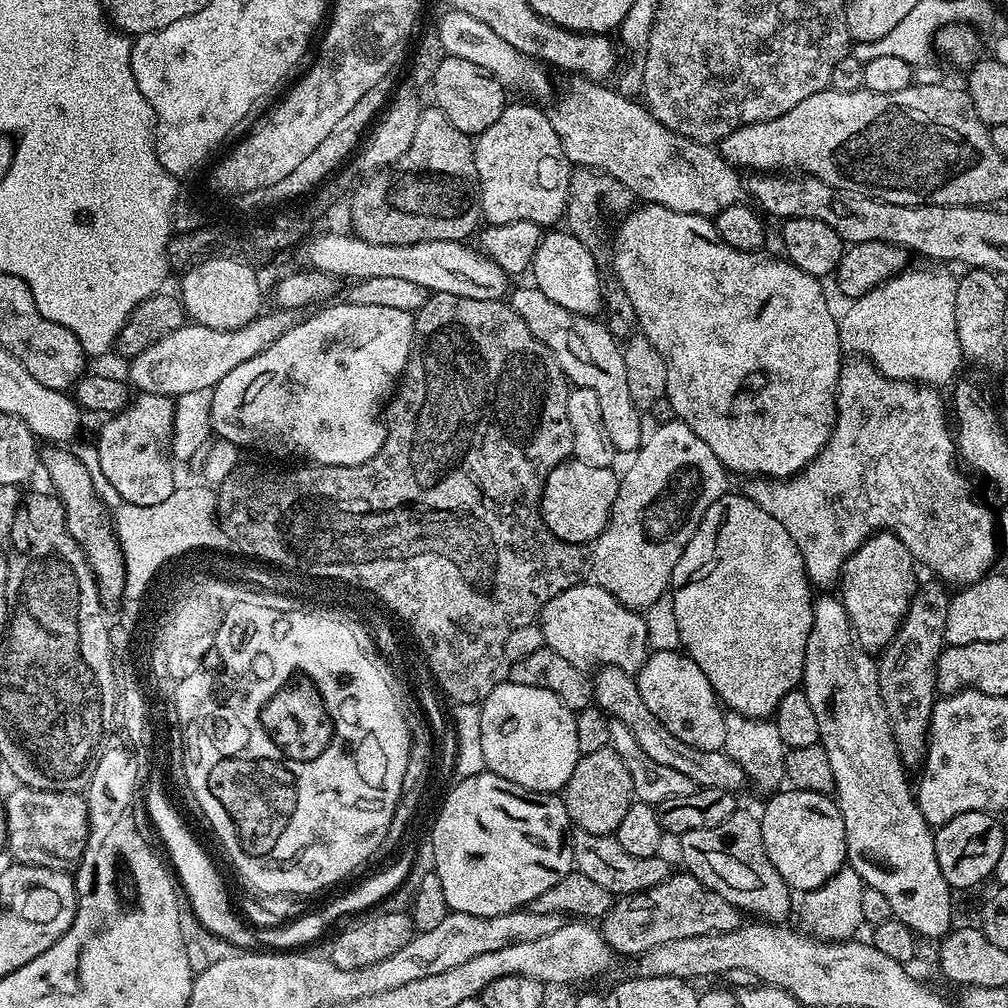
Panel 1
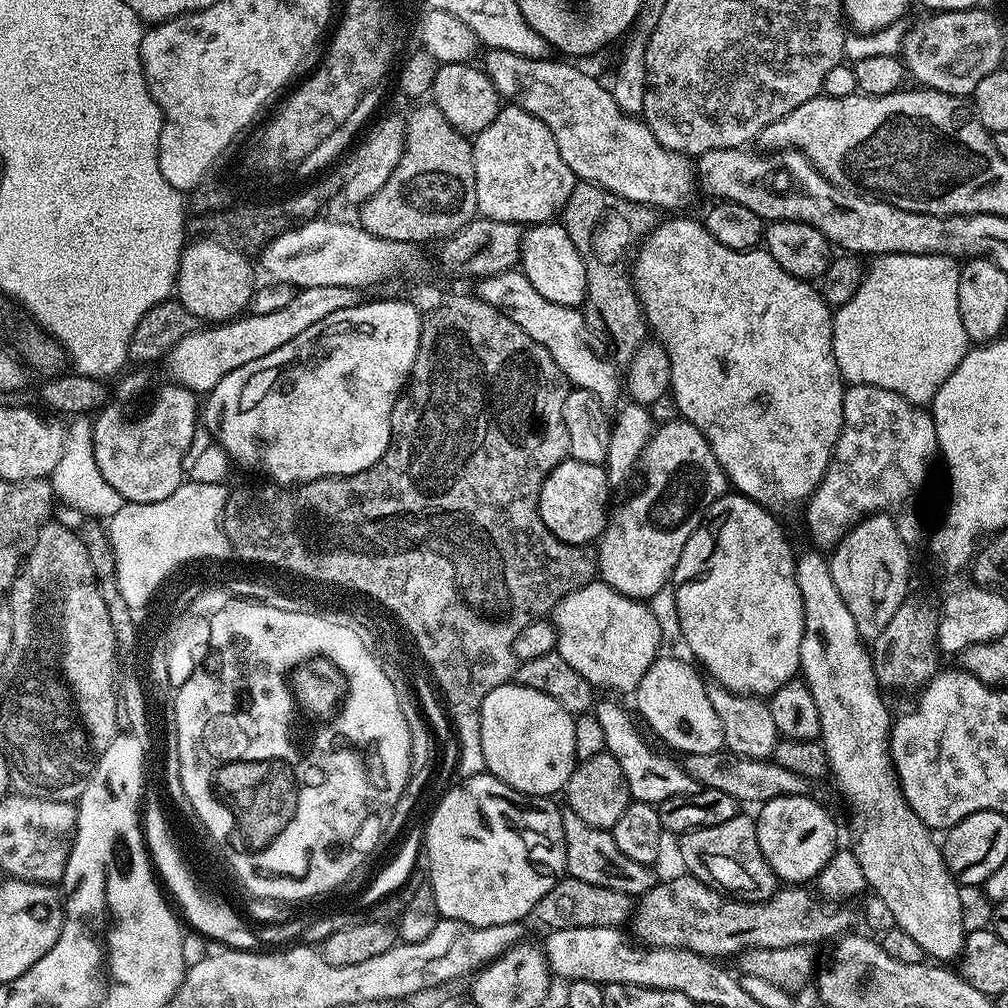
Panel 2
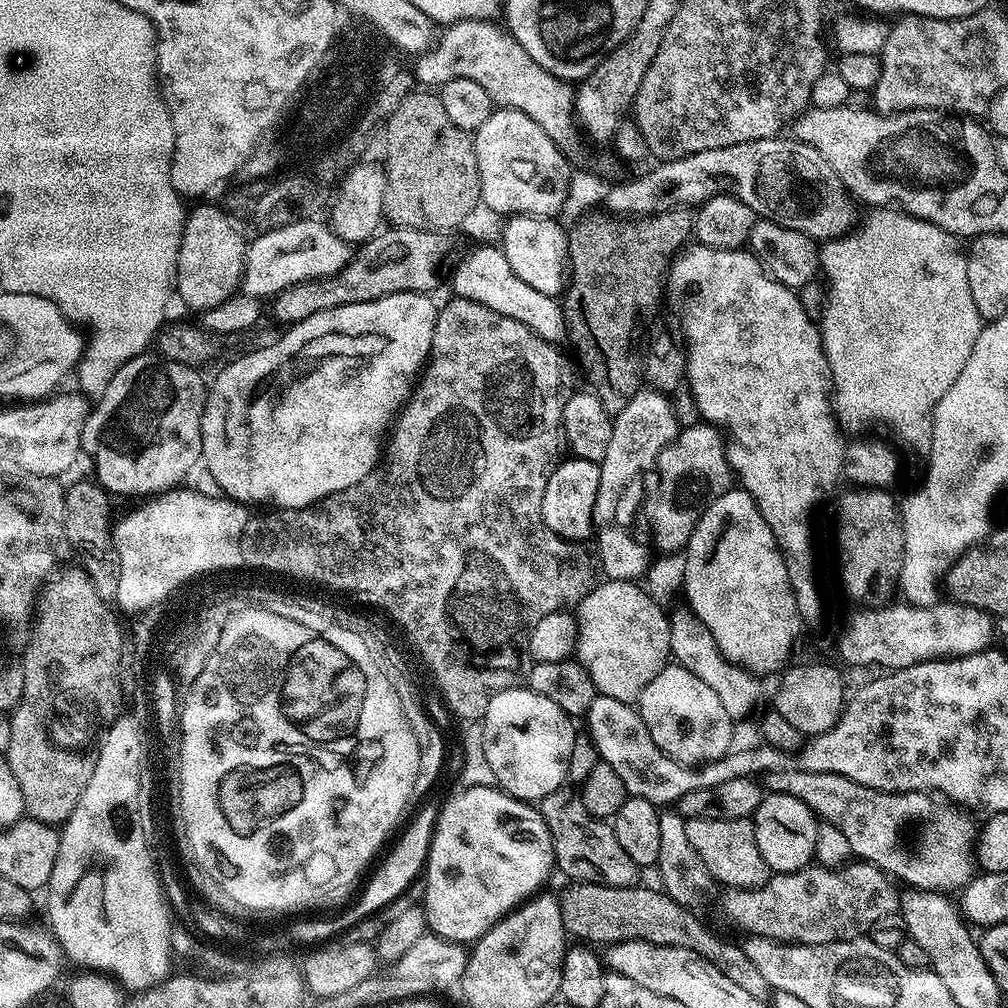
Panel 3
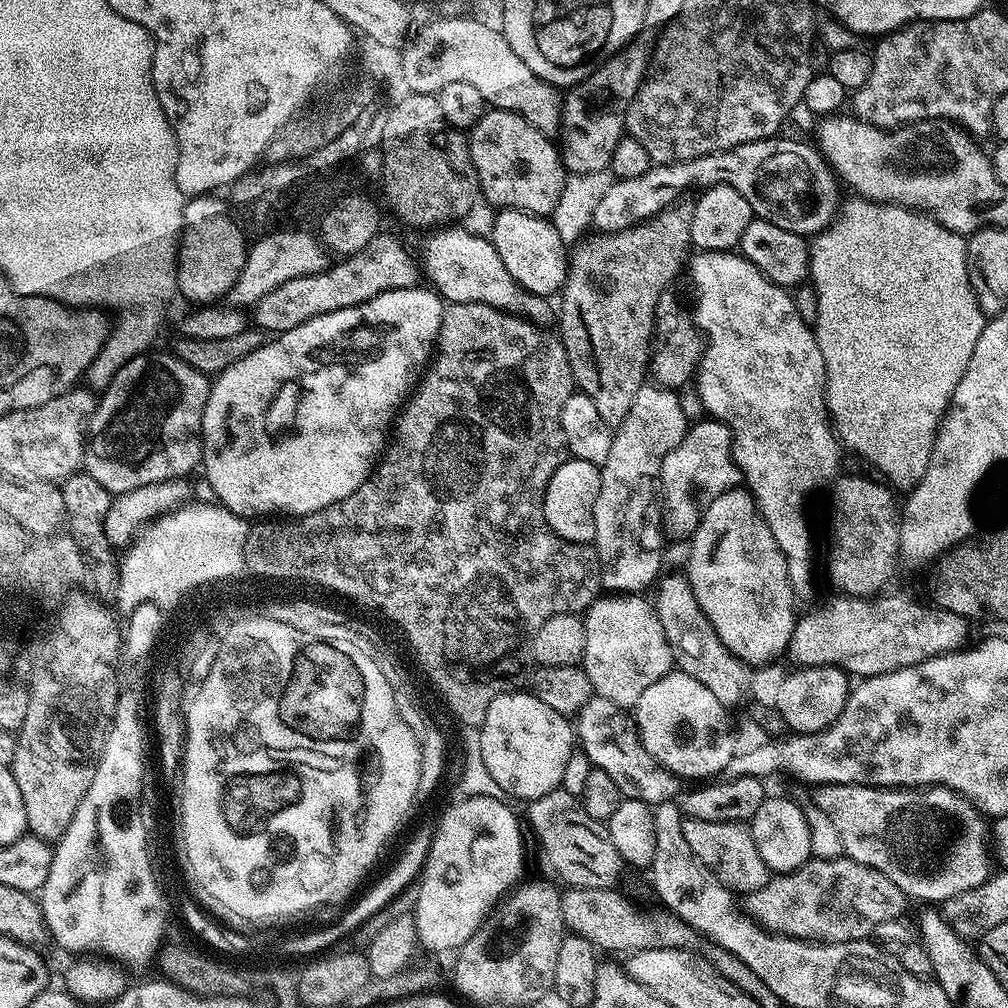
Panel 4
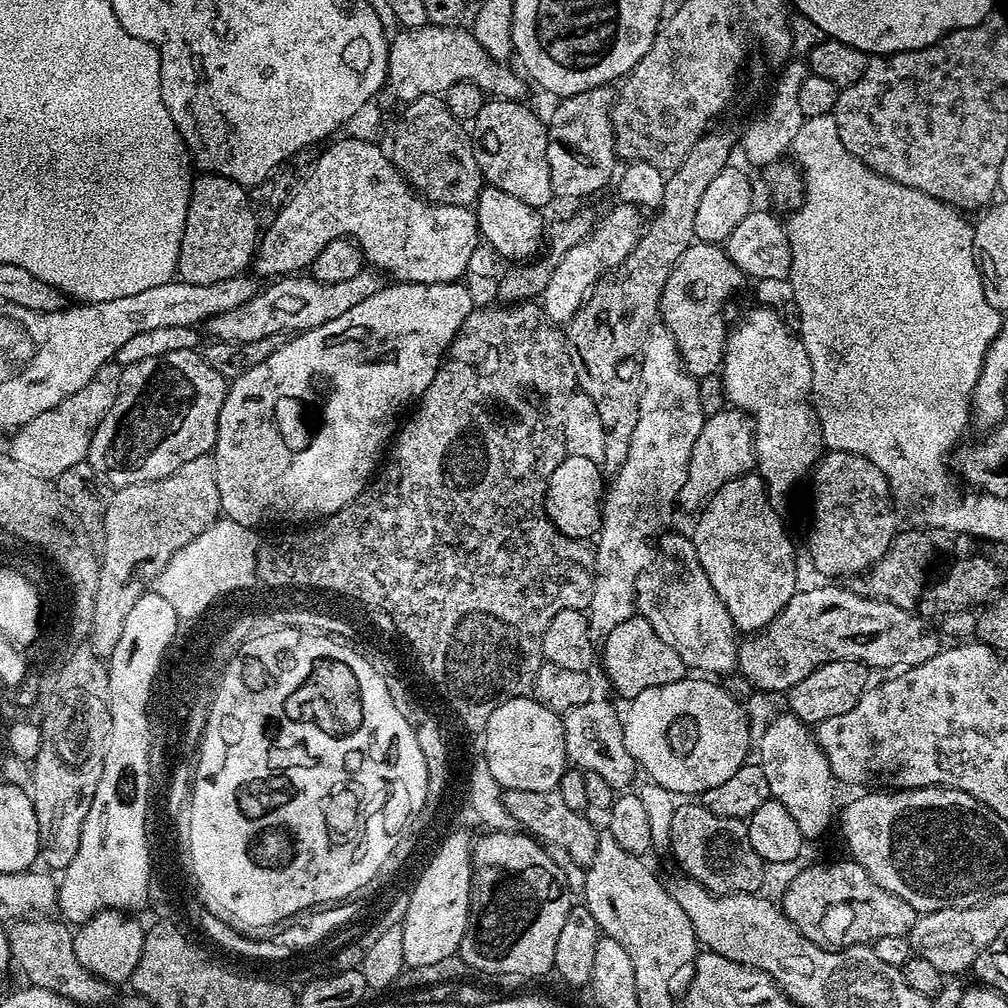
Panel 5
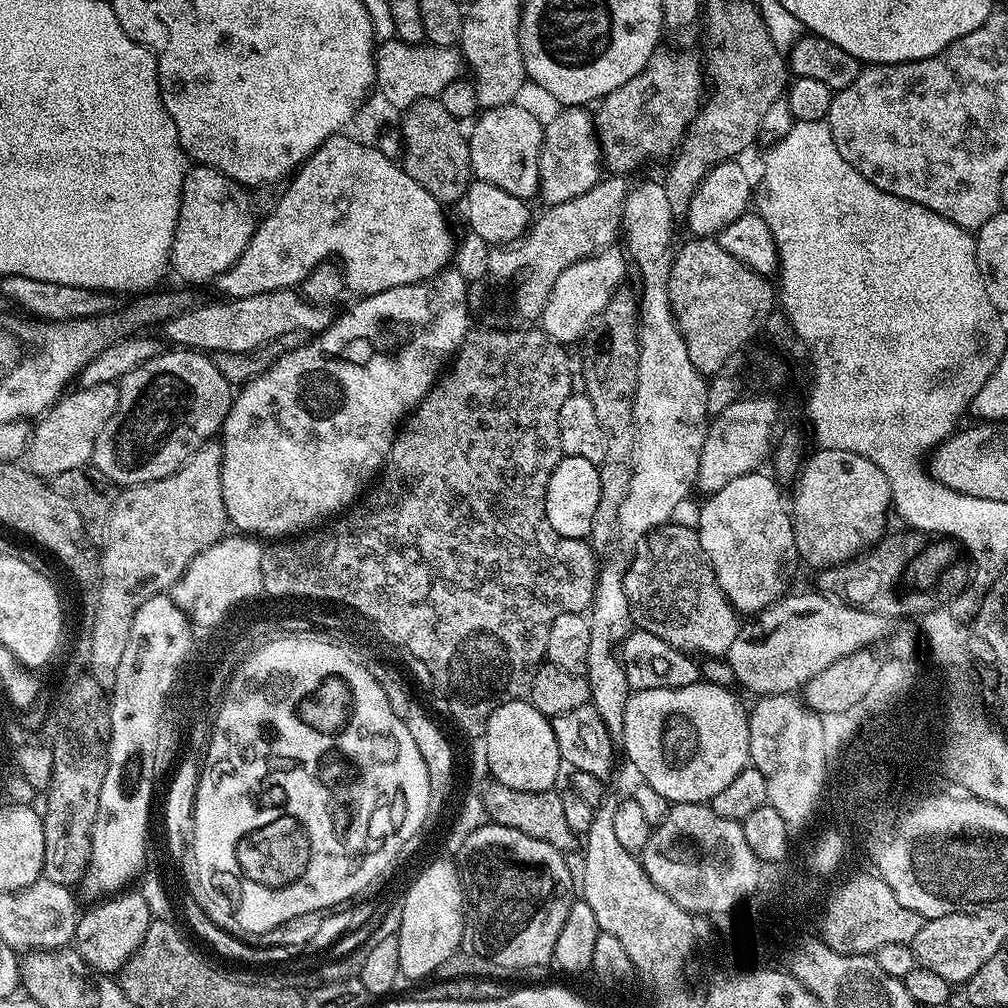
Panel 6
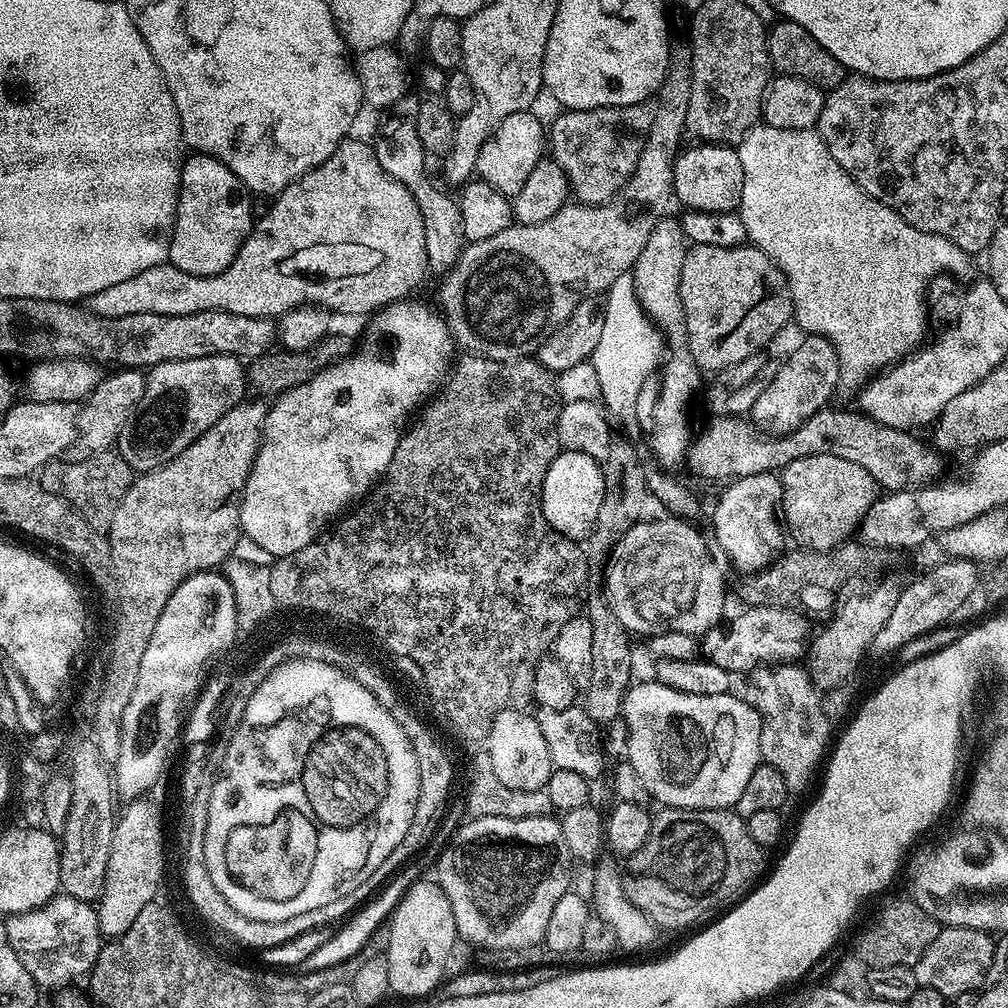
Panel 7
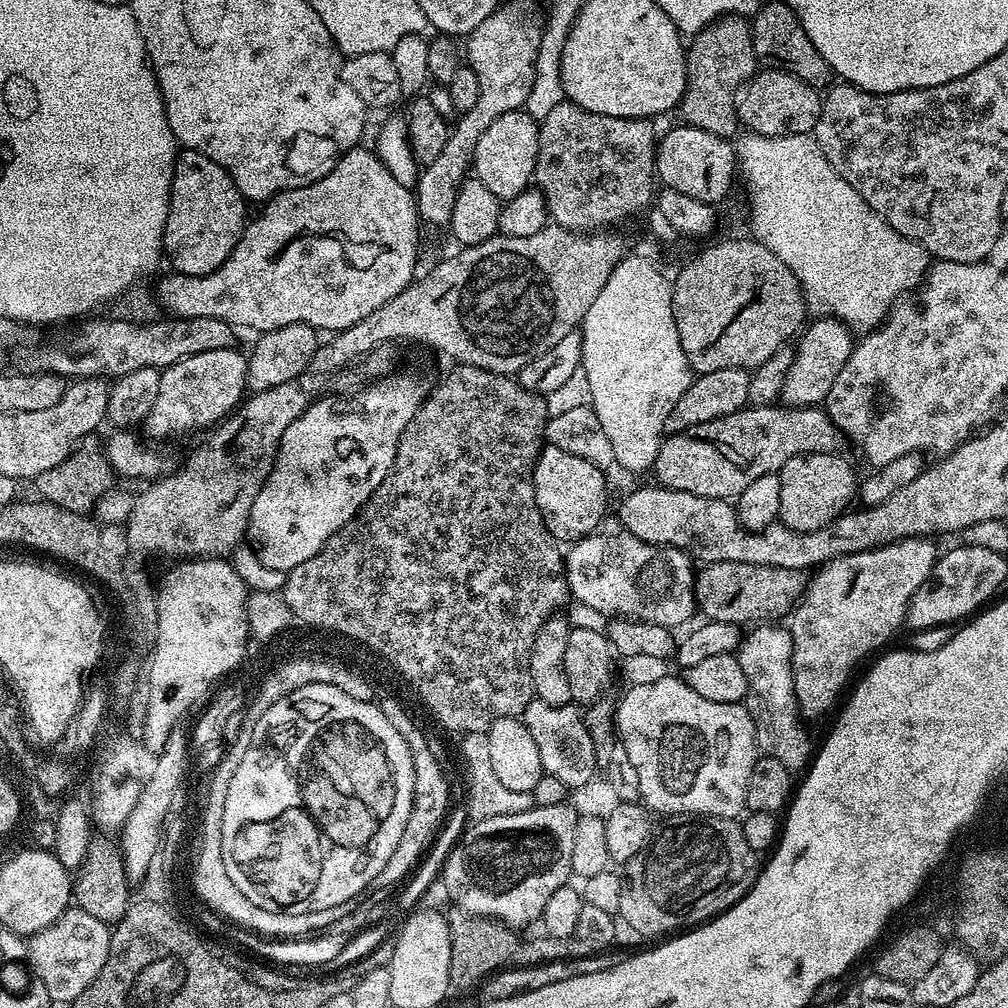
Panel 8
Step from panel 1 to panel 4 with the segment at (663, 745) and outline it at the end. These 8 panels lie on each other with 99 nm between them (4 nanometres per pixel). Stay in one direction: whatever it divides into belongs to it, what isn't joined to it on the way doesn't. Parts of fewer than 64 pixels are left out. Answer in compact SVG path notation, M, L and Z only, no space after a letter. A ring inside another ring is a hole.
M822 784L815 789L816 800L815 807L822 809L826 814L826 818L830 818L830 822L834 822L834 826L838 830L838 838L842 838L842 846L844 847L844 855L850 860L856 860L859 864L870 866L874 870L878 870L886 878L890 878L890 882L894 882L894 886L898 886L898 890L902 890L905 896L916 900L952 900L955 896L960 896L963 892L971 893L977 888L981 888L983 884L989 880L990 870L988 870L988 856L990 860L990 824L983 812L979 808L972 805L971 800L964 796L959 796L956 792L952 792L949 788L939 786L929 787L927 790L901 790L899 788L874 788L867 784Z

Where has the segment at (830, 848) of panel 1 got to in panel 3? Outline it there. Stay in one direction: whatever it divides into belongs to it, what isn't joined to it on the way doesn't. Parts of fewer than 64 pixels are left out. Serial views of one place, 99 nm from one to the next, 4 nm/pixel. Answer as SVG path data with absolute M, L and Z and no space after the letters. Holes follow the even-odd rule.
M784 792L765 795L760 801L754 817L758 850L766 858L773 873L797 872L813 863L816 854L816 830L818 817L801 800L787 796Z

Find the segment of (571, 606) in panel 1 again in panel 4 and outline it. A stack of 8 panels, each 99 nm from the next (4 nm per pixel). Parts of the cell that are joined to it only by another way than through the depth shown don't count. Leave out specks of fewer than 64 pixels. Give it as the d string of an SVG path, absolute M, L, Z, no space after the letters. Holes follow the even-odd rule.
M610 594L605 598L597 598L583 613L582 619L586 630L586 650L582 667L590 678L595 695L614 702L622 709L635 709L638 698L642 698L642 690L654 686L663 676L667 676L674 668L674 653L666 634L662 630L662 622L658 622L655 607L648 604L640 594Z

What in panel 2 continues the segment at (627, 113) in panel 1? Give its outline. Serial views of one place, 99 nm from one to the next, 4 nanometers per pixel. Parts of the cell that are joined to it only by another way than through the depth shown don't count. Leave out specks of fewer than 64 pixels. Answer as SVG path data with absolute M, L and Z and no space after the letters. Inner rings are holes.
M488 48L485 53L482 61L484 73L494 82L501 97L505 101L515 102L546 125L550 134L554 134L554 142L558 142L558 154L562 154L562 162L570 166L577 181L595 182L622 198L639 204L651 204L657 210L676 208L691 194L692 188L694 192L693 161L682 152L666 150L662 142L654 138L643 119L625 115L618 108L611 91L605 85L603 88L594 77L587 76L582 69L575 68L572 65L575 63L553 58L531 60L497 48Z

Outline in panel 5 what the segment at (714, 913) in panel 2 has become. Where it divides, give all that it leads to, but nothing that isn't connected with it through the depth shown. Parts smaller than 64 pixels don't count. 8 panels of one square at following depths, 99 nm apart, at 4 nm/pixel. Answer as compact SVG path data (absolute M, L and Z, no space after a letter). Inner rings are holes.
M851 858L836 860L833 864L812 864L804 868L788 884L782 901L784 915L801 934L810 942L814 942L820 948L853 948L856 944L871 945L872 940L884 940L887 936L904 936L918 920L918 913L912 909L910 902L902 902L898 894L890 894L874 878L870 878L861 864L857 864Z

